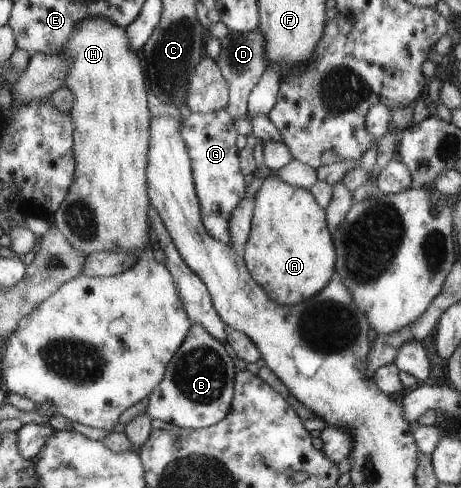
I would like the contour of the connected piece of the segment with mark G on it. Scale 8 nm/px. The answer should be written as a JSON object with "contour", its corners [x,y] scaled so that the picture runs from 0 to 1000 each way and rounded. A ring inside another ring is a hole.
{"contour":[[[497,227],[416,232],[393,246],[399,291],[410,301],[410,320],[419,328],[419,369],[425,377],[427,406],[436,418],[436,449],[447,475],[482,500],[503,502],[497,457],[505,432],[523,418],[534,398],[529,357],[516,340],[516,303],[512,303],[514,258]]]}

